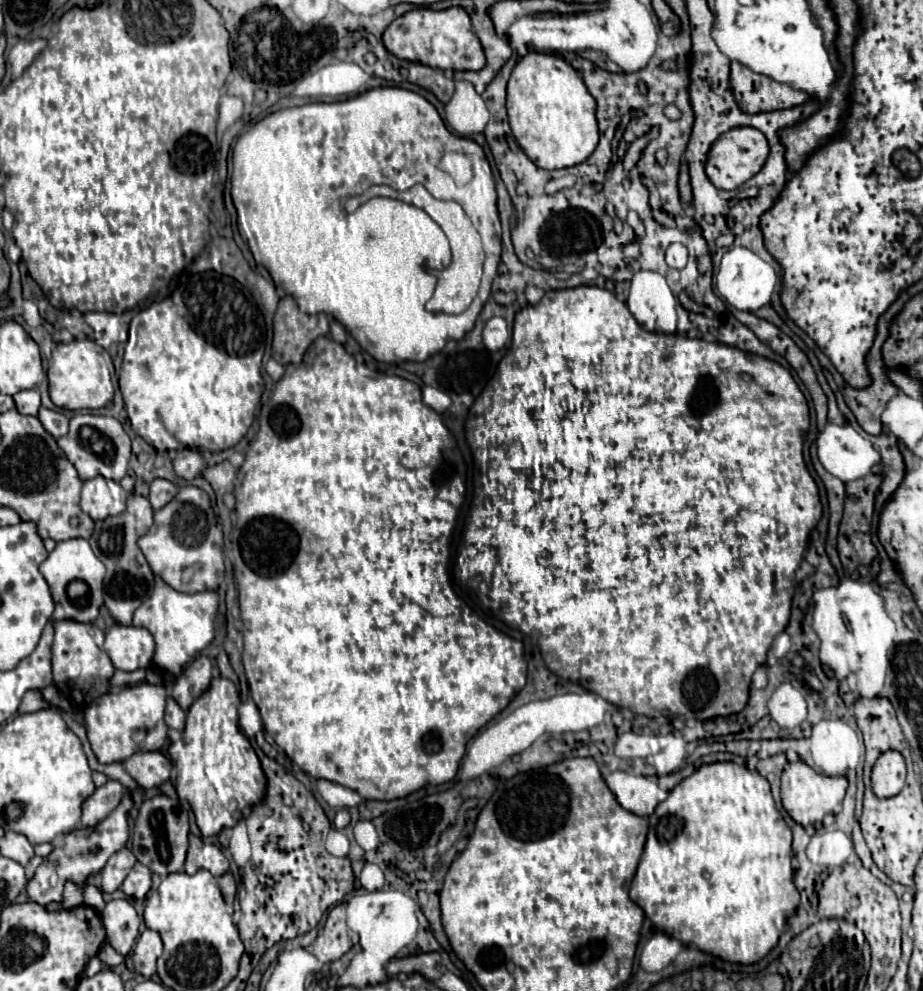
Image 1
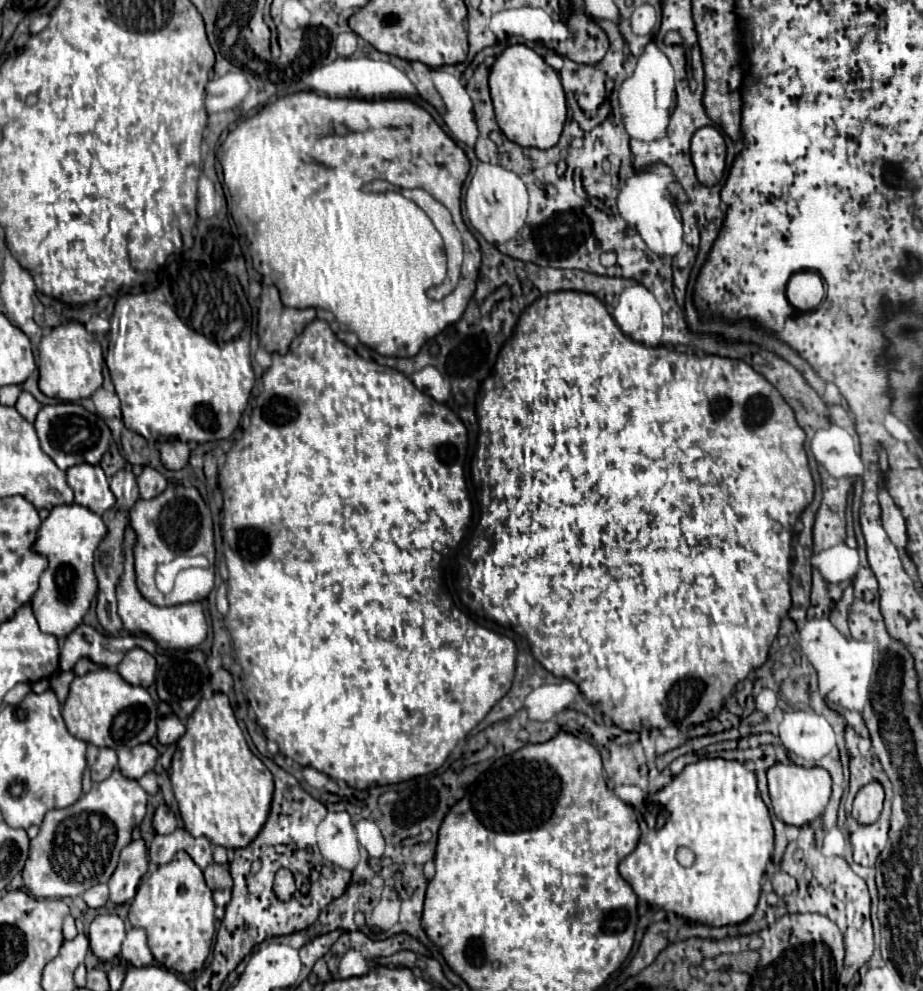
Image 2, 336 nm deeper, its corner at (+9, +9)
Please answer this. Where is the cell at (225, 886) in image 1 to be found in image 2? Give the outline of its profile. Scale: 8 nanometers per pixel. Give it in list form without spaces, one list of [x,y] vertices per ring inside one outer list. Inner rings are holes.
[[[209,864],[205,868],[205,880],[213,892],[215,904],[219,908],[223,908],[231,900],[231,890],[233,890],[233,880],[231,880],[229,868],[221,866],[221,864]]]

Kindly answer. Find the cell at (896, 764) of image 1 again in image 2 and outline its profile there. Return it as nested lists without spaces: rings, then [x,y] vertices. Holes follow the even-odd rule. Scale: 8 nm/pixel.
[[[871,782],[863,786],[853,802],[853,818],[863,826],[873,824],[879,818],[879,812],[883,808],[883,796],[885,794],[883,794],[881,784]]]

